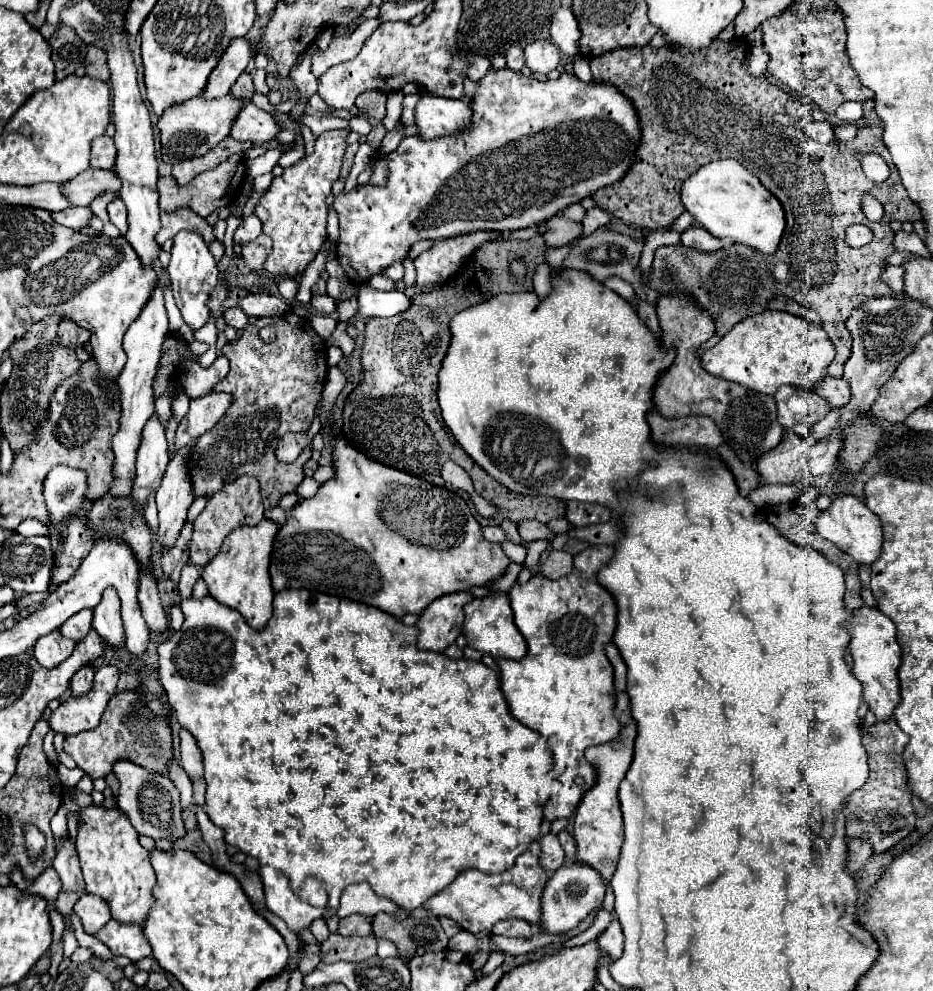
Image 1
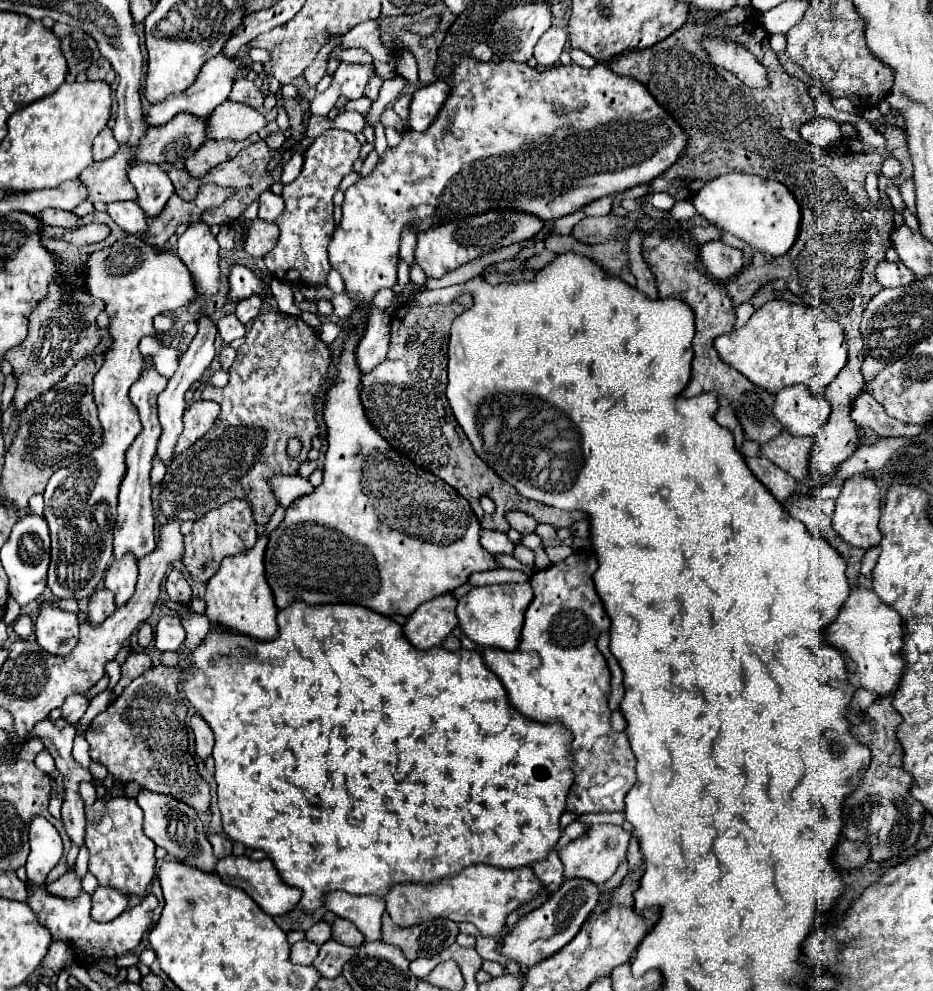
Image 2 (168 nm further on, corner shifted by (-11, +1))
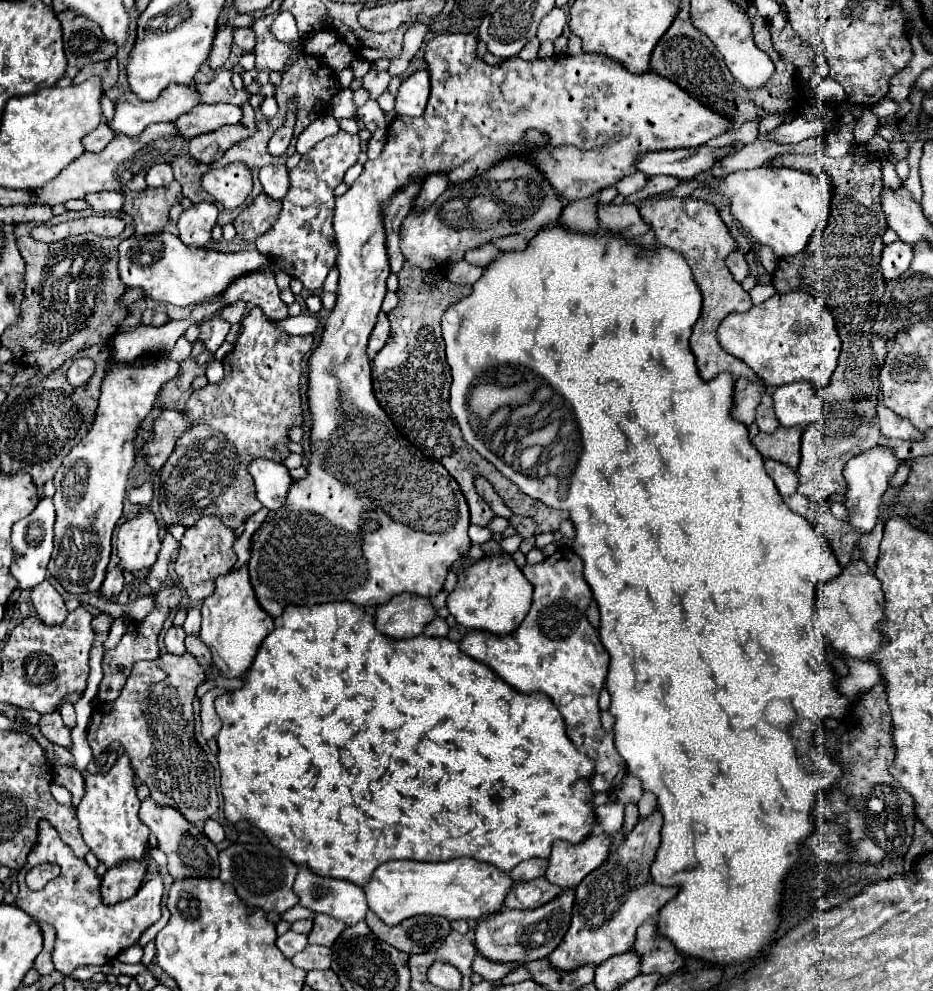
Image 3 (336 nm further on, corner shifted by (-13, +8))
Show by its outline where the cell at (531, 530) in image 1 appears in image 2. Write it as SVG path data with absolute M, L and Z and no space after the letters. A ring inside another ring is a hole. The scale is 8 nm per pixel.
M510 511L510 513L506 513L506 519L510 521L512 529L516 529L522 535L528 535L528 533L536 531L536 527L538 527L538 521L532 515L522 513L522 511Z

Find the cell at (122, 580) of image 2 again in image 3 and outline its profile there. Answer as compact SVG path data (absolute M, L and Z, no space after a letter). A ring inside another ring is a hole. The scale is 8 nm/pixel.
M148 508L140 510L118 530L118 566L124 572L148 570L160 552L160 536L156 514Z

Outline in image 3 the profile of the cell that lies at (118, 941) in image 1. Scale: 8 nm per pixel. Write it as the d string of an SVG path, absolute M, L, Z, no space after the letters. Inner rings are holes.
M42 822L40 824L40 842L32 852L28 854L28 862L24 870L18 872L18 898L16 906L26 910L32 918L46 920L56 928L56 946L52 950L52 962L54 968L62 974L70 974L78 966L88 964L108 964L112 962L124 948L138 942L144 930L148 930L158 918L160 918L160 902L164 894L162 878L152 878L142 884L136 896L124 902L118 902L114 906L104 904L100 896L100 882L102 878L96 874L94 868L86 864L84 858L74 856L74 852L60 840L56 830L52 830L52 824ZM48 858L54 858L54 862L62 868L60 876L50 880L42 890L32 892L26 886L26 874L34 866L48 862Z

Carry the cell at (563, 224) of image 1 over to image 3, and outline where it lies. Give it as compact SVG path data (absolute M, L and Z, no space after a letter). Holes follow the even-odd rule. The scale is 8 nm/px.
M630 202L598 206L598 222L600 228L610 230L628 240L636 240L650 230L650 224L644 222L638 208Z

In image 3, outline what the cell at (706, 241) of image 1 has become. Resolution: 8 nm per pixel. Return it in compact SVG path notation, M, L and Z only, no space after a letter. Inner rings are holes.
M736 250L734 254L730 254L728 268L730 268L730 272L732 272L732 276L734 276L736 282L742 282L748 276L748 264L746 264L746 258L744 258L744 254L740 250Z

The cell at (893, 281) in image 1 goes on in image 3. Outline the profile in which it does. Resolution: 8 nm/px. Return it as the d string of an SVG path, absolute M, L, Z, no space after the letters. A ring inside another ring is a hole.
M896 240L894 244L888 244L882 252L882 260L880 260L880 268L884 272L886 280L896 280L900 274L904 274L912 262L912 246Z

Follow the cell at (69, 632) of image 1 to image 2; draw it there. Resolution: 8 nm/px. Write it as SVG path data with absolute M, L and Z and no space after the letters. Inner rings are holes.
M98 589L98 591L90 597L86 621L90 621L90 625L100 625L100 623L102 623L106 617L110 617L114 611L116 611L114 595L112 595L108 589Z

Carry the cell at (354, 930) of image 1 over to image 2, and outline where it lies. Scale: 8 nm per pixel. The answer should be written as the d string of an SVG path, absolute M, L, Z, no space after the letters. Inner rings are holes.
M338 917L332 923L332 939L342 941L344 945L354 945L354 947L358 947L360 943L364 943L362 931L358 931L356 925L352 925L352 921L342 919L342 917Z

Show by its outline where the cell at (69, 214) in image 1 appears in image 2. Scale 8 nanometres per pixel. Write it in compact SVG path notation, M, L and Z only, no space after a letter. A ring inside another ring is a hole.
M44 209L40 213L40 217L42 217L44 225L58 225L58 227L66 227L66 229L76 227L80 221L78 215L74 215L72 211L62 211L62 209Z

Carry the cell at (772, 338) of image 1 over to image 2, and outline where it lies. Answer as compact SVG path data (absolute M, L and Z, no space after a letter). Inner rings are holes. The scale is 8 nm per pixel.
M784 299L764 303L742 329L716 337L714 347L726 365L772 395L796 383L806 385L816 395L824 395L826 385L834 381L848 361L844 329L836 321L820 309L794 305Z

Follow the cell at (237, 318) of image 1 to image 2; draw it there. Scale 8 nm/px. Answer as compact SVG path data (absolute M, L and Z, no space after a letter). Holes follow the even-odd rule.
M234 313L222 317L222 319L216 323L216 327L218 327L218 333L220 333L220 337L224 339L224 343L230 343L230 341L240 339L240 337L246 335L244 323L242 323Z

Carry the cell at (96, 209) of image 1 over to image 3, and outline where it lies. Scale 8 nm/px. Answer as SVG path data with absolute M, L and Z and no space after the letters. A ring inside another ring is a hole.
M172 122L152 124L136 138L116 136L102 152L98 154L84 152L80 158L70 162L52 182L44 184L42 188L36 188L34 202L54 206L54 204L64 204L66 200L72 198L84 198L90 192L102 192L102 190L124 192L124 188L132 192L146 190L144 176L150 170L150 166L158 162L172 162L172 158L176 158L182 152L184 144L186 140L180 138L180 132L172 126Z

